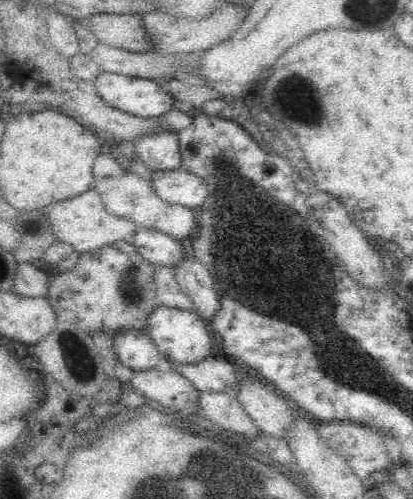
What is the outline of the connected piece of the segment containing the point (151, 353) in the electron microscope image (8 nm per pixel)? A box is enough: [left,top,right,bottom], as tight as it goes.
[112,329,162,371]

